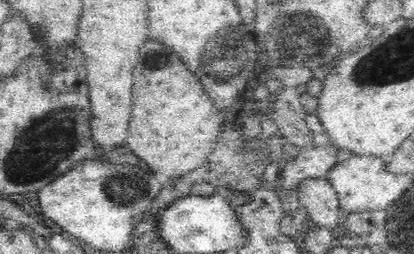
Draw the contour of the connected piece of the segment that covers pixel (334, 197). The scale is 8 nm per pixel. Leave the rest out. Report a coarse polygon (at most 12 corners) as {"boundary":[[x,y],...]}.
{"boundary":[[328,177],[302,183],[314,221],[342,230],[346,211]]}

